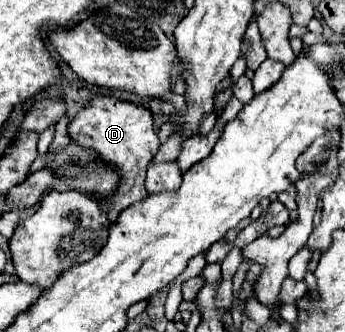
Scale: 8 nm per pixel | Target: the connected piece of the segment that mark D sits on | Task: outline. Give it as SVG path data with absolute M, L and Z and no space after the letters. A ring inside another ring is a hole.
M97 95L69 121L69 135L75 143L95 149L99 157L117 165L123 171L121 185L113 197L103 197L105 207L109 211L109 221L113 223L121 209L141 201L147 197L145 189L145 171L153 153L159 149L159 137L153 129L153 115L145 105L121 101L111 95Z

